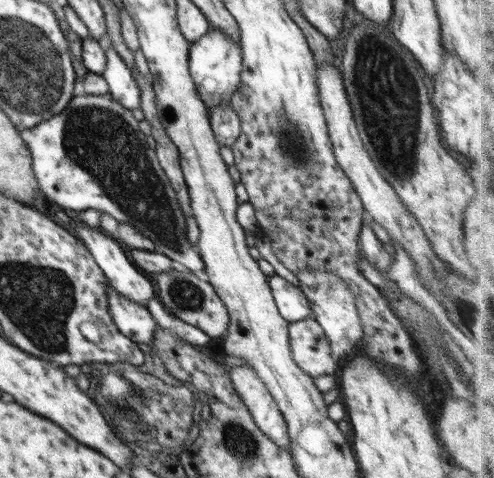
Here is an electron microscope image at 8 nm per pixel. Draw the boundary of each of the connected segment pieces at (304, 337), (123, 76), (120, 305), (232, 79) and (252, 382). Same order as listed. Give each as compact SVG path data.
M312 316L290 323L288 330L293 359L305 373L315 377L337 370L325 332Z
M114 48L105 51L106 69L101 74L107 82L109 93L124 108L131 111L141 106L141 92L133 72Z
M106 282L106 296L118 331L138 344L153 346L153 338L159 326L148 309L122 297L110 287L110 282Z
M215 29L208 31L204 36L196 39L190 45L189 70L199 92L200 98L211 110L219 104L231 104L232 95L241 83L241 71L243 68L243 57L241 56L241 45L226 32Z
M244 365L232 367L228 373L237 396L247 406L256 426L282 449L289 449L285 418L260 377Z

